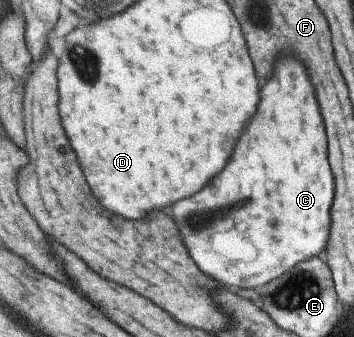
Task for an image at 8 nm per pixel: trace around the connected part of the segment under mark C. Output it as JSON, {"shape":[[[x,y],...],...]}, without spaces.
{"shape":[[[282,54],[282,58],[278,58],[278,74],[274,74],[262,88],[262,110],[258,110],[258,118],[250,122],[238,140],[230,170],[224,170],[222,178],[210,182],[202,194],[194,194],[194,198],[186,198],[186,202],[176,202],[172,206],[172,216],[190,256],[206,276],[228,289],[256,290],[296,268],[302,261],[324,256],[332,232],[336,188],[336,179],[328,162],[326,124],[320,114],[308,68],[292,54]]]}

